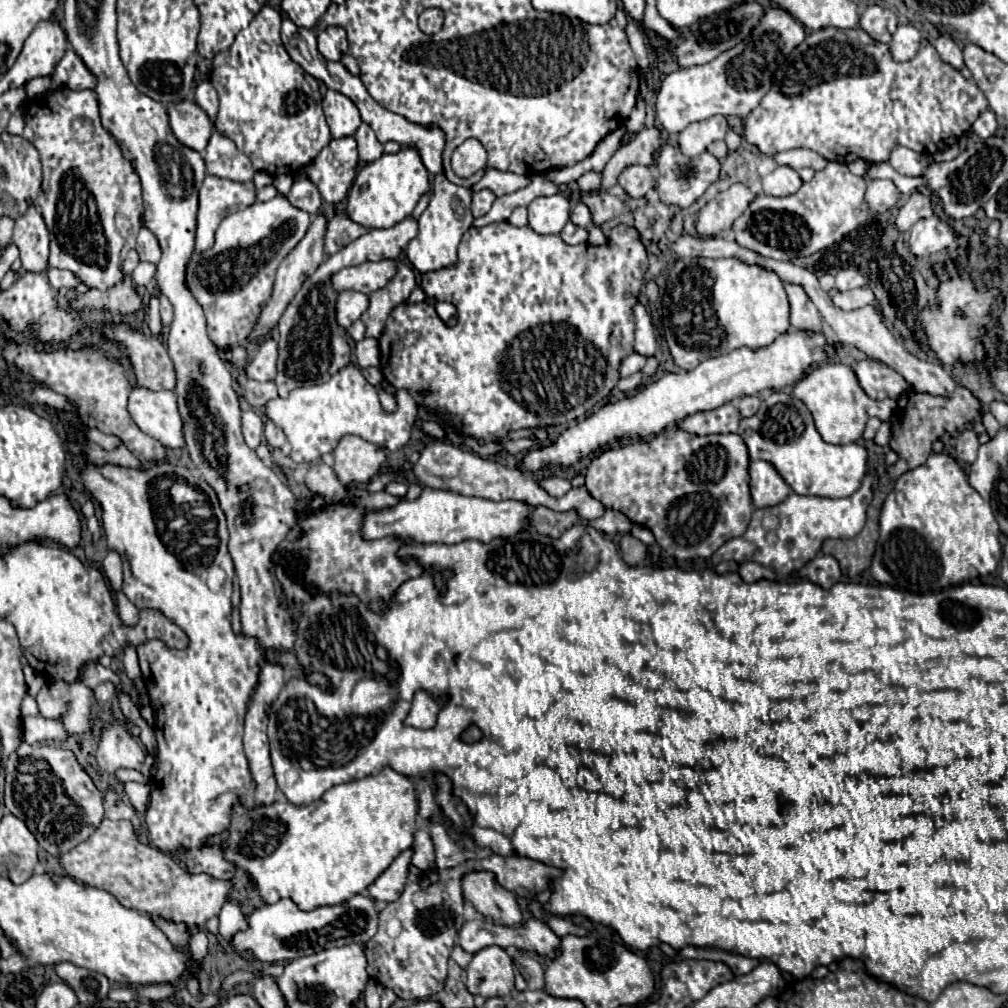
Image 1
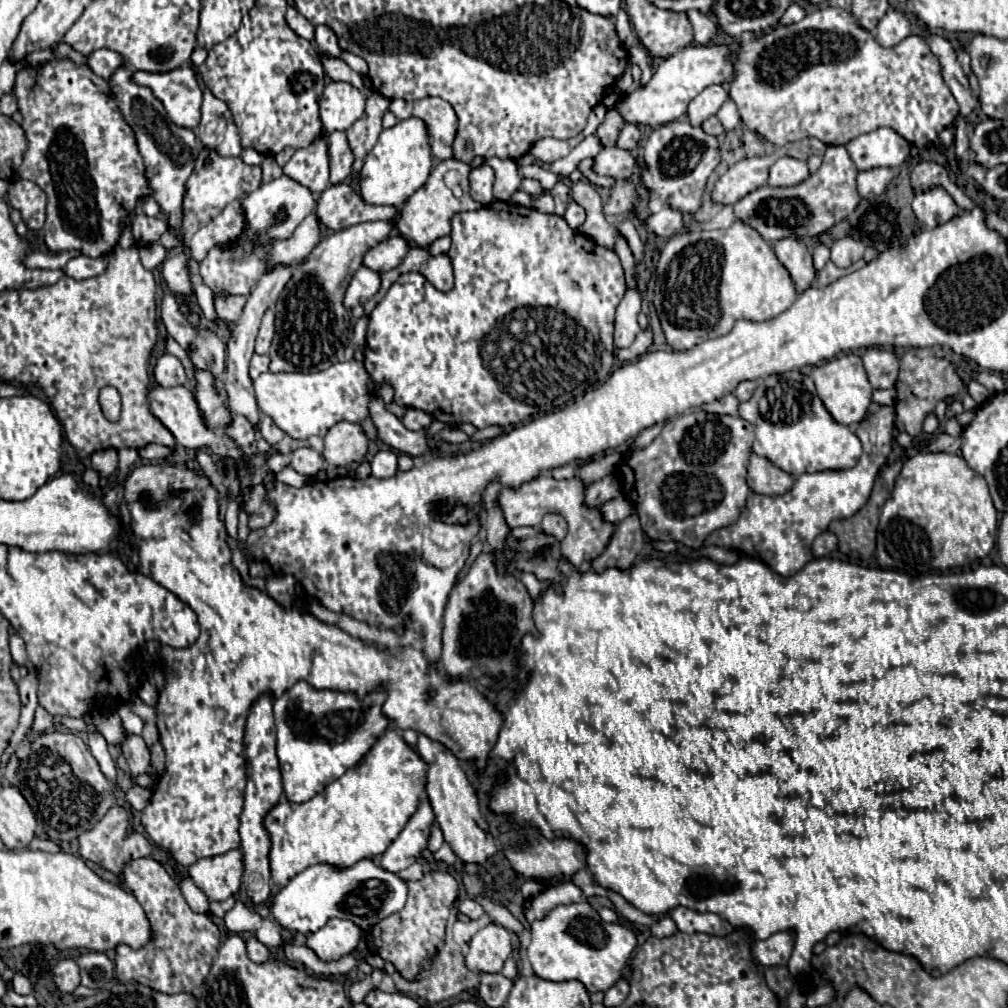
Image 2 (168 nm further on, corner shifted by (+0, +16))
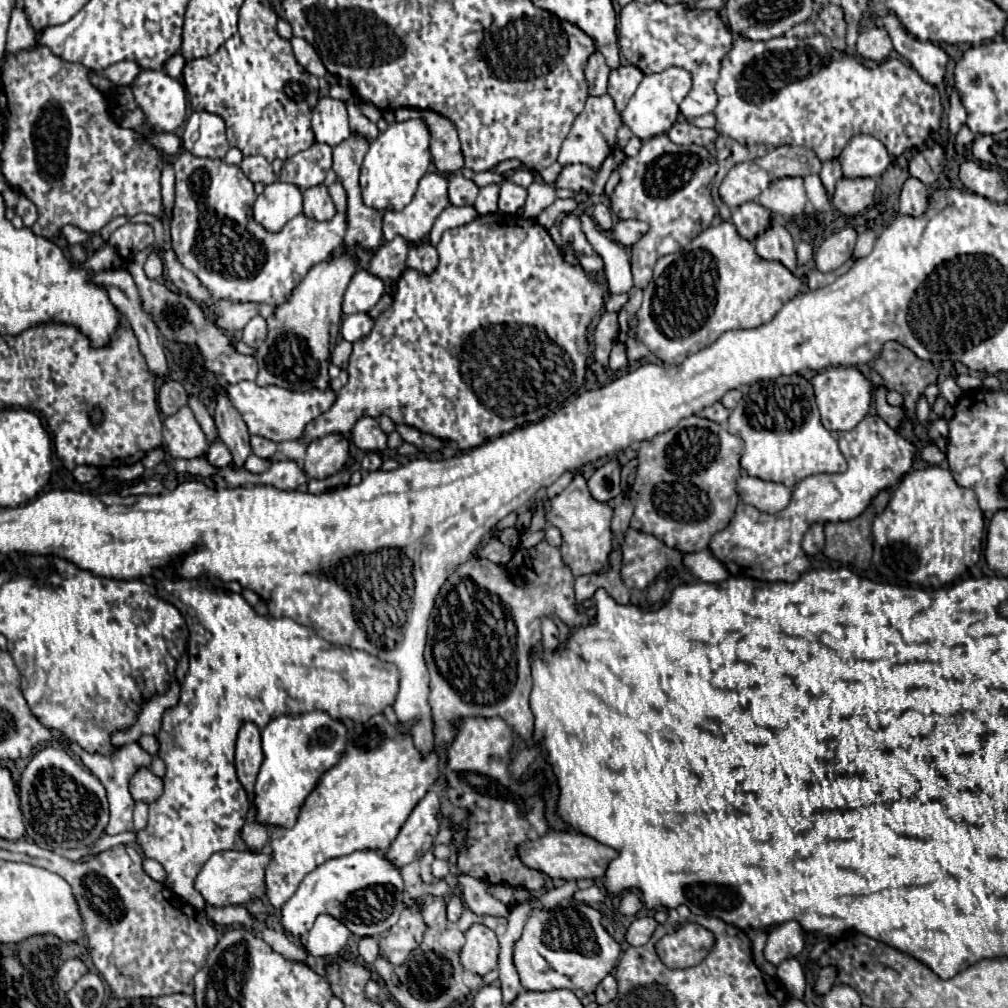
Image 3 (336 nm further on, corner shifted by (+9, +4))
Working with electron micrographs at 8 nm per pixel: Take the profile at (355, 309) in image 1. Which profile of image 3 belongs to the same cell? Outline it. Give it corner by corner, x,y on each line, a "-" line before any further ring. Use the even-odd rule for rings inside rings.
363,268
357,270
343,298
343,316
371,310
377,304
377,300
383,296
383,292
385,292
385,284
381,278
371,276

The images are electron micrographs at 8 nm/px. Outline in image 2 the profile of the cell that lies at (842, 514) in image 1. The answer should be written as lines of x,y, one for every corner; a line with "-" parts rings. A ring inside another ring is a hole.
880,406
874,414
866,416
858,424
856,436
860,438
864,452
854,468
822,470
812,474
806,472
798,476
794,488
782,496
762,496
754,492
748,494
740,518
730,526
712,532
706,538
706,544
738,550
750,558
762,560
780,576
794,576
802,566
806,566
814,558
810,550
812,540
820,532
824,532
832,520
852,516
868,502
874,480
892,452
894,418
894,406

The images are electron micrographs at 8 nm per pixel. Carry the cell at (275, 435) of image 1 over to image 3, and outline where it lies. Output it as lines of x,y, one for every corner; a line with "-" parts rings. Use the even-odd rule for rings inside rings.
251,436
251,448
253,448
253,454
259,456
259,458
271,458
277,450
277,444
267,440
267,438
261,438
261,436

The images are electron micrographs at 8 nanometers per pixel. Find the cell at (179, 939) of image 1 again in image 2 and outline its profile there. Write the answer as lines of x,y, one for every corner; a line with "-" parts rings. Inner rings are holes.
154,858
130,860
120,874
120,884
126,892
134,894
146,912
150,922
152,940
140,950
132,950
126,944
116,948
116,976
120,982
134,980
164,994
194,992
208,976
210,964
220,946
220,930
212,922
210,914
196,914
186,904
178,882
168,870

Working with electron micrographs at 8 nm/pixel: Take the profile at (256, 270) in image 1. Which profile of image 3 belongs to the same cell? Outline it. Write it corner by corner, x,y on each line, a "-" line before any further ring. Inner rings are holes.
275,182
265,186
253,204
253,218
267,232
281,232
283,226
303,212
301,190
293,184

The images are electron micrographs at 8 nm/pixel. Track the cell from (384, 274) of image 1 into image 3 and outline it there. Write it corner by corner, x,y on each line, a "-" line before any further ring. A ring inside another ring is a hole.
395,236
395,240
385,242
375,250
375,254
369,260
367,272
381,280
389,280
389,278
397,280
405,270
407,250
409,250
409,244
401,236

